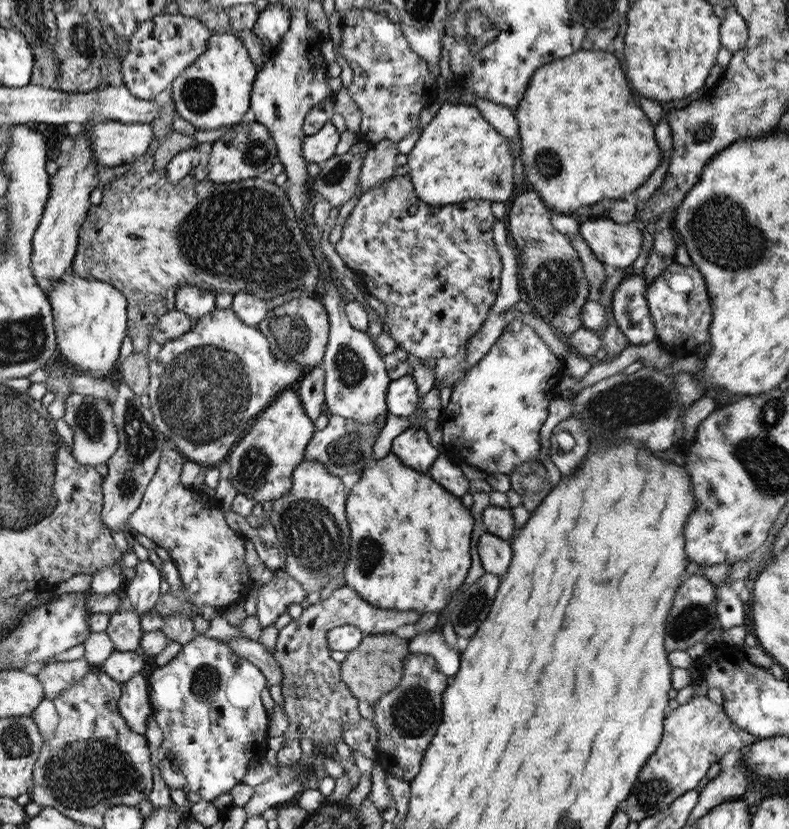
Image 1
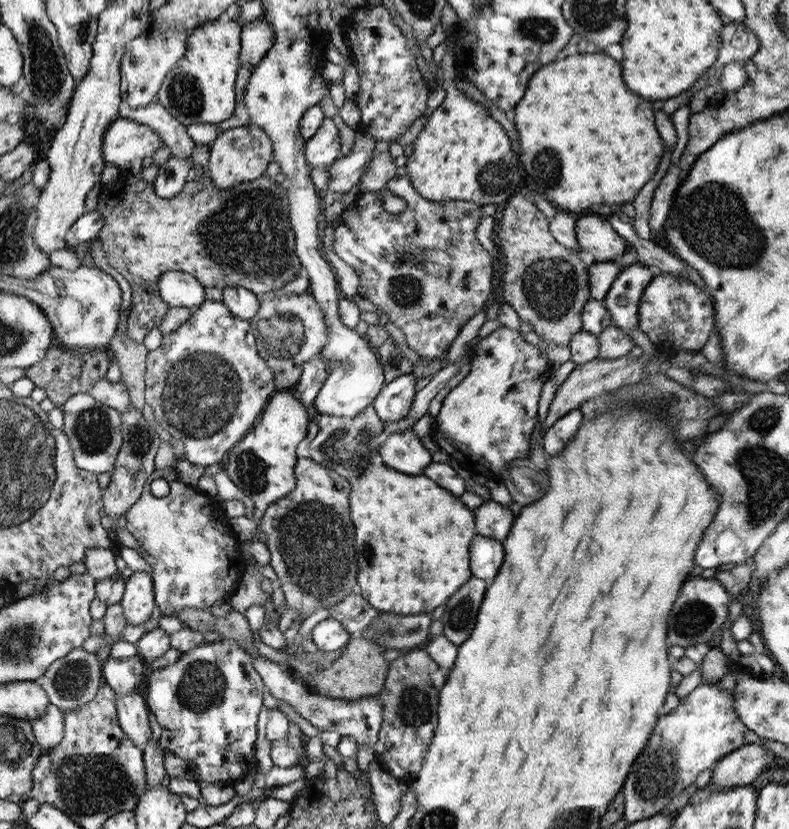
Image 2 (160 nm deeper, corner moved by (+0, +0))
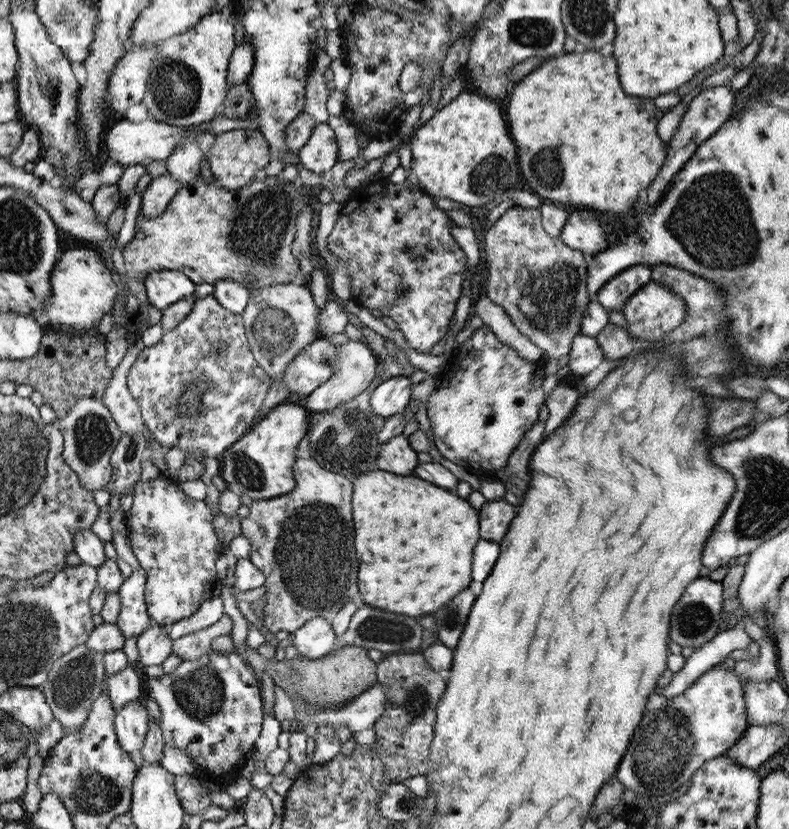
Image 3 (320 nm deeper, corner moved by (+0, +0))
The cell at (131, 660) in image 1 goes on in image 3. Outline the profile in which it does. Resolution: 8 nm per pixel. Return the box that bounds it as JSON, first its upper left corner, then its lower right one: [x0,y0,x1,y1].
[106,666,143,710]

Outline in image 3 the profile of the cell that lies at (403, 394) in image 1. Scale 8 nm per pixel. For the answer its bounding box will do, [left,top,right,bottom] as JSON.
[369,377,411,419]

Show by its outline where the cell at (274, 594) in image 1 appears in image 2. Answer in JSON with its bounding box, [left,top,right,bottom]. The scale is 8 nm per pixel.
[230,564,277,614]

